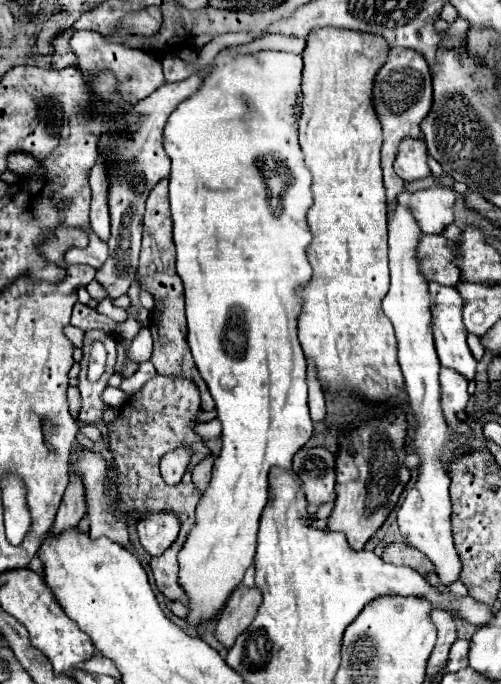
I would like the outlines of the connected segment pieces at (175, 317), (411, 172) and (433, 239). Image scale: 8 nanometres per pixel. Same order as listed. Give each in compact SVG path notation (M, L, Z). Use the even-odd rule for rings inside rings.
M168 178L160 180L148 200L146 200L146 212L144 212L144 236L142 236L142 252L140 252L140 266L138 266L138 282L142 288L146 288L154 296L154 310L152 310L152 324L150 332L154 338L154 352L150 362L158 370L158 374L176 374L186 376L196 382L200 396L202 396L202 410L214 410L214 400L206 388L206 382L202 380L200 372L196 370L196 364L192 360L188 342L186 342L186 316L184 316L184 286L176 272L174 264L174 242L172 242L172 218L168 208Z
M406 138L400 144L398 156L396 156L396 162L394 162L394 172L406 182L424 180L424 178L432 176L428 164L426 164L426 144L424 144L424 140Z
M422 234L416 256L420 260L422 276L428 282L438 282L444 286L456 286L460 280L460 270L452 262L454 244L440 234Z

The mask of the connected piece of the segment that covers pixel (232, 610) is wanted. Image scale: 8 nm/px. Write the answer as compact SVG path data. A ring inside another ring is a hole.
M238 586L232 596L228 598L228 604L224 606L214 636L216 640L228 650L232 648L232 644L236 642L236 638L252 624L252 620L256 618L258 606L262 602L262 594L258 592L258 588L246 588L246 586Z

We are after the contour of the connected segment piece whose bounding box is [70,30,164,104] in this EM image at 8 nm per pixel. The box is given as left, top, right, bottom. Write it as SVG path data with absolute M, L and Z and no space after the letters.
M90 30L74 32L74 36L70 40L70 46L78 54L76 68L80 68L84 72L92 72L92 74L108 68L108 70L112 70L116 74L118 91L122 102L135 104L138 102L138 98L152 94L160 84L164 84L164 74L162 74L160 60L152 58L146 52L132 50L132 48L126 48L126 46L120 46L120 44L112 44L104 36L100 36L98 32L90 32Z

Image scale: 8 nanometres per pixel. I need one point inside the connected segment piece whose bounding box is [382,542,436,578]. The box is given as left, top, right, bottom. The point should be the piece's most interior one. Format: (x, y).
(405, 555)

